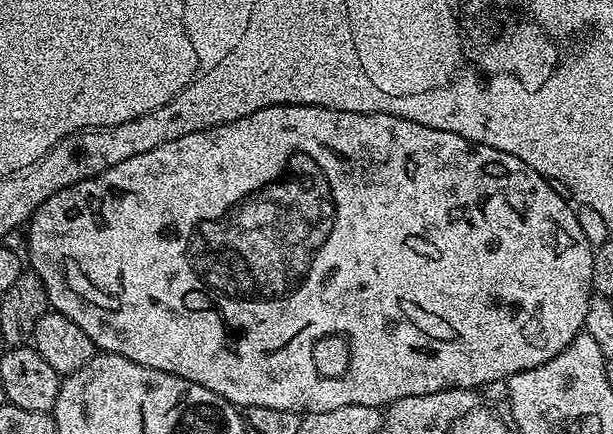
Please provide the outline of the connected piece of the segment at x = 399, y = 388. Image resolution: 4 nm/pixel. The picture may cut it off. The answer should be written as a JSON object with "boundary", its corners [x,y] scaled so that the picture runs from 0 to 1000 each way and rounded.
{"boundary":[[[463,242],[419,251],[419,260],[406,260],[387,279],[328,297],[321,306],[302,306],[302,316],[289,316],[289,325],[269,325],[269,334],[256,334],[256,343],[243,343],[243,353],[223,353],[210,362],[210,371],[197,371],[197,380],[184,380],[184,389],[171,389],[171,399],[158,408],[134,412],[131,422],[121,422],[86,445],[86,454],[80,454],[80,463],[73,463],[42,516],[44,588],[41,578],[41,597],[49,622],[73,657],[78,700],[106,730],[113,730],[113,740],[126,740],[126,749],[132,749],[132,758],[145,767],[145,776],[155,788],[163,811],[196,818],[210,832],[223,832],[223,841],[237,841],[258,855],[282,859],[302,878],[315,878],[354,906],[367,924],[382,929],[392,942],[405,938],[471,942],[504,956],[556,942],[563,933],[602,933],[625,942],[661,915],[729,901],[734,892],[788,896],[793,882],[816,880],[814,885],[819,885],[835,864],[896,832],[933,790],[938,774],[953,760],[956,717],[962,712],[967,687],[964,657],[967,601],[971,599],[967,560],[958,553],[958,541],[951,535],[936,482],[940,484],[907,438],[900,415],[887,396],[873,394],[863,380],[856,380],[856,371],[845,369],[843,362],[832,359],[830,353],[814,343],[799,341],[798,334],[767,329],[759,316],[747,313],[744,306],[700,297],[693,288],[680,288],[679,279],[657,276],[651,267],[630,265],[622,258],[599,263],[545,256],[535,247]]]}

